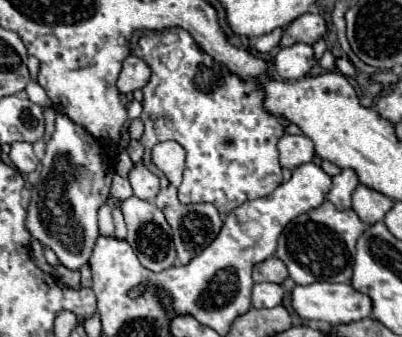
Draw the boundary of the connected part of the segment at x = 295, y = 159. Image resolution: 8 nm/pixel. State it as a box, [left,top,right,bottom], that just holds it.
[277,135,313,169]

